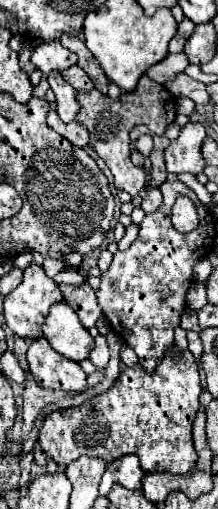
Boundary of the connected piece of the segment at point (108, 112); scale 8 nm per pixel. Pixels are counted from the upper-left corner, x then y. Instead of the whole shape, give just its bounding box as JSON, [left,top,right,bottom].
[76,75,176,195]

